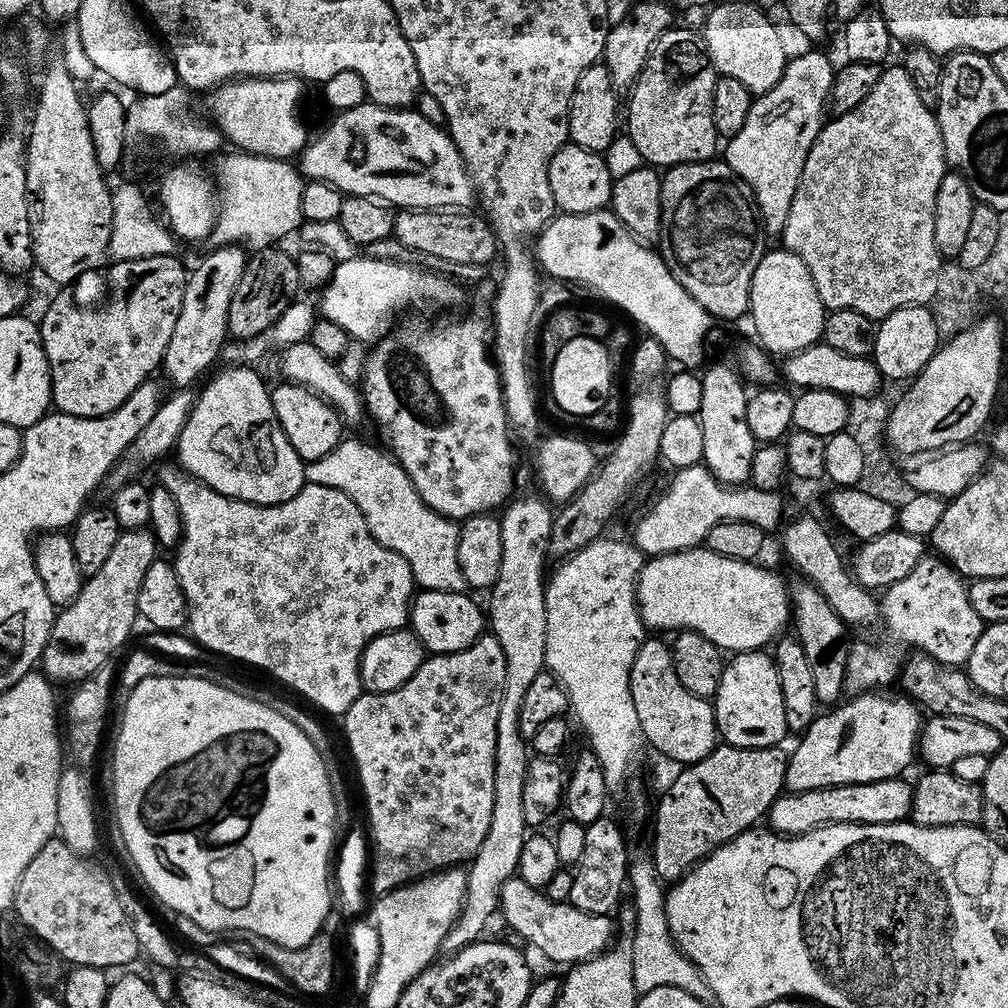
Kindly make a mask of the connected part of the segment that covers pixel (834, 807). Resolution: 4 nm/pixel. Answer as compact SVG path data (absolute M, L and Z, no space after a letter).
M907 779L879 780L865 784L839 784L818 790L781 794L770 806L767 827L781 836L801 836L823 824L899 824L909 819L912 789Z

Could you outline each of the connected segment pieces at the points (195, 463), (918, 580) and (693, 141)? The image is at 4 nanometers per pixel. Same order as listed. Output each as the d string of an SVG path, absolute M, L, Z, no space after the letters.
M228 366L225 369L204 389L199 389L186 418L186 426L182 426L182 434L176 440L174 456L180 459L179 467L191 479L200 480L206 486L218 490L218 494L235 500L263 505L286 502L304 488L305 461L300 459L294 446L290 446L274 414L269 385L264 385L263 378L256 373L257 369L252 366Z
M925 554L902 582L894 582L883 589L878 600L883 627L888 627L889 634L898 643L913 644L913 649L933 656L939 664L967 665L974 642L978 642L986 627L970 604L968 587L947 560Z
M673 26L662 33L627 97L626 135L634 142L645 162L667 170L675 164L702 162L717 155L718 137L712 117L717 75L699 31L691 32L688 28Z

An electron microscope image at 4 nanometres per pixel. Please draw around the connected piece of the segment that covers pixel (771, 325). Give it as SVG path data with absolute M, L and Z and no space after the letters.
M783 246L777 248L777 252L765 251L762 262L758 262L758 270L754 270L754 282L750 286L750 317L760 335L759 343L769 353L787 358L823 337L826 309L822 298L818 298L810 270L806 270L806 262Z

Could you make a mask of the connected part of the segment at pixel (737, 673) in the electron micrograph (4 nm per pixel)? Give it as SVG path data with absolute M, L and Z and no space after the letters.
M764 650L737 652L725 663L722 682L718 682L714 697L716 730L723 743L739 748L775 748L788 732L776 662L766 653Z

